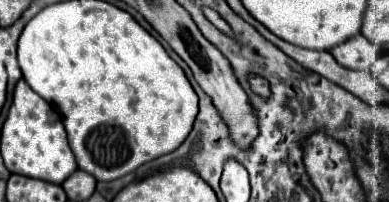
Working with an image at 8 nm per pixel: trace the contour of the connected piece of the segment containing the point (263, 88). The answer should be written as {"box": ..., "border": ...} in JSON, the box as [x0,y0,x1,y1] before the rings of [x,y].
{"box":[248,73,270,97],"border":[[[250,73],[248,83],[250,83],[250,87],[254,87],[254,91],[258,91],[258,95],[262,95],[262,97],[268,97],[268,95],[270,95],[268,81],[264,81],[264,77],[262,77],[262,75],[258,77],[256,73]]]}

